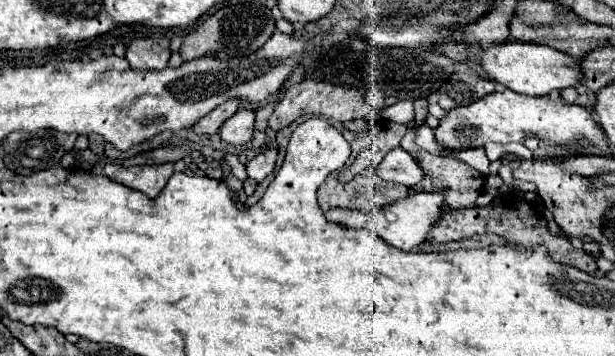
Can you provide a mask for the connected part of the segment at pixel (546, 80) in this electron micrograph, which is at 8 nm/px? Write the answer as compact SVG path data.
M508 40L502 44L492 44L490 48L482 48L478 52L478 58L490 80L500 82L506 88L526 96L548 96L550 92L560 92L568 86L578 86L582 80L582 70L572 56L540 44L522 44Z

